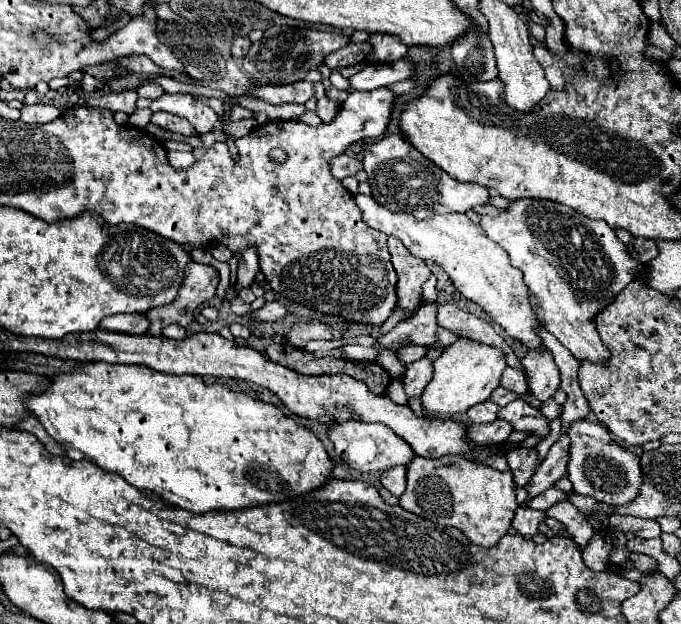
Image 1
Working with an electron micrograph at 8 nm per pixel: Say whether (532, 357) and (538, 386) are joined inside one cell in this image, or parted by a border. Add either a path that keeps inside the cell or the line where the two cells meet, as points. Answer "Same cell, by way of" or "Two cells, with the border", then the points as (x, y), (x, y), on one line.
Same cell, by way of (539, 370)

